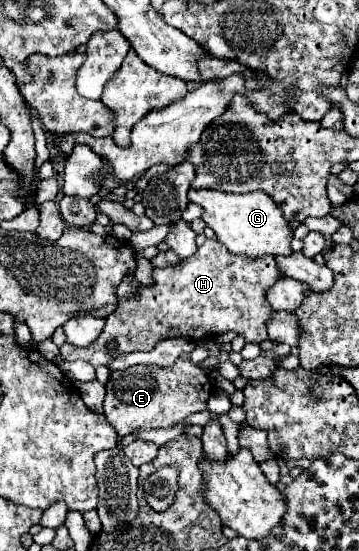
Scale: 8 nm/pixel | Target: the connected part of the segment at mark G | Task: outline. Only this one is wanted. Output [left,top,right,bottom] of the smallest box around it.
[190,190,294,258]

